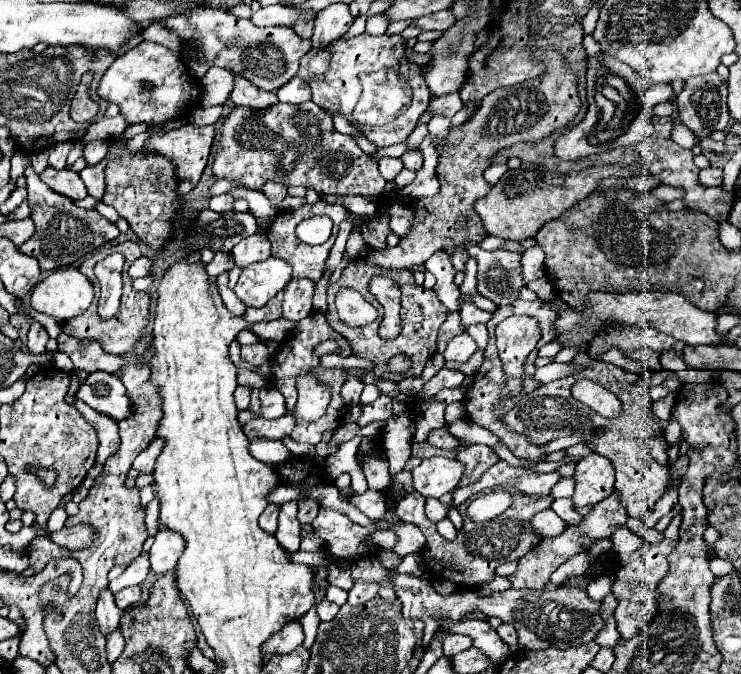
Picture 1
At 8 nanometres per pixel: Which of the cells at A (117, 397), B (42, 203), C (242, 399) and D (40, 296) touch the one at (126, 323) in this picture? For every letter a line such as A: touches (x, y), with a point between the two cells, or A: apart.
A: apart
B: touches (93, 250)
C: apart
D: touches (87, 307)

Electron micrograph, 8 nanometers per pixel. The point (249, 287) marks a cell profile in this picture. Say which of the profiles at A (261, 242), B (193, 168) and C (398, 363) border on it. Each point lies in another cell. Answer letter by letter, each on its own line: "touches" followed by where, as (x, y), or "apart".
A: touches (256, 262)
B: apart
C: apart

